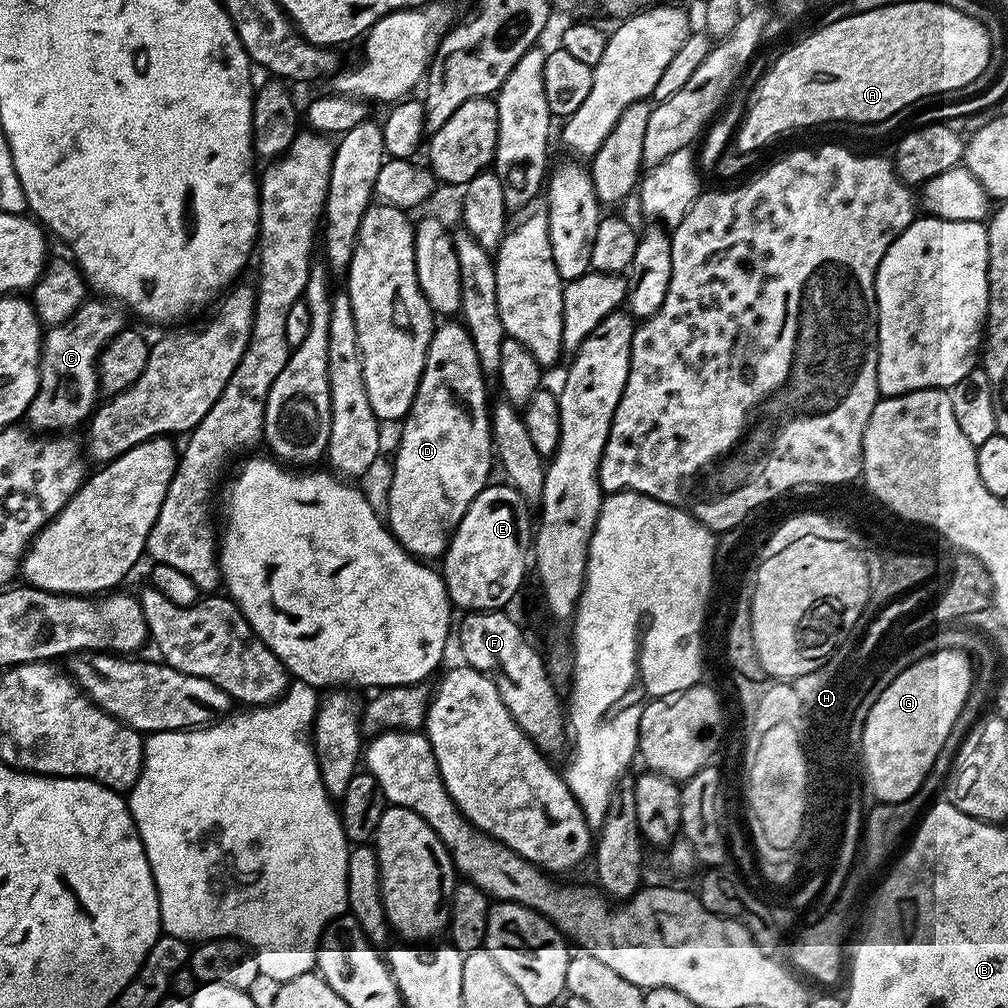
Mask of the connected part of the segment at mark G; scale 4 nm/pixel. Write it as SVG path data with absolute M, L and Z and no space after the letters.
M958 649L930 653L898 674L874 702L861 734L862 772L880 802L897 804L922 786L971 692L973 661Z

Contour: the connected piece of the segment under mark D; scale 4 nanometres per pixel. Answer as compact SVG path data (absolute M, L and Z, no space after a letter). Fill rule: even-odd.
M460 322L437 323L426 350L426 362L411 413L402 421L404 429L400 432L400 445L392 464L392 481L388 484L388 516L386 512L388 531L410 555L425 562L432 562L435 556L436 559L443 557L458 522L462 522L462 514L470 510L470 502L488 487L492 468L494 472L490 399L484 380L486 373L478 362L478 350L474 350L468 329Z

